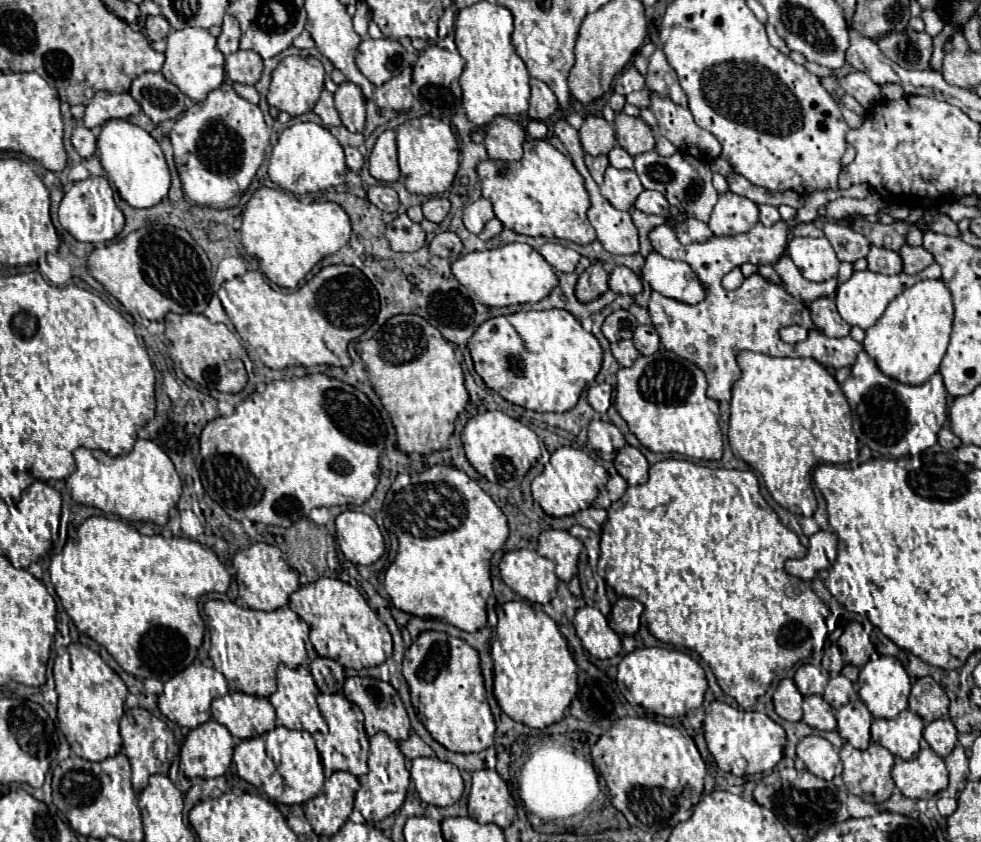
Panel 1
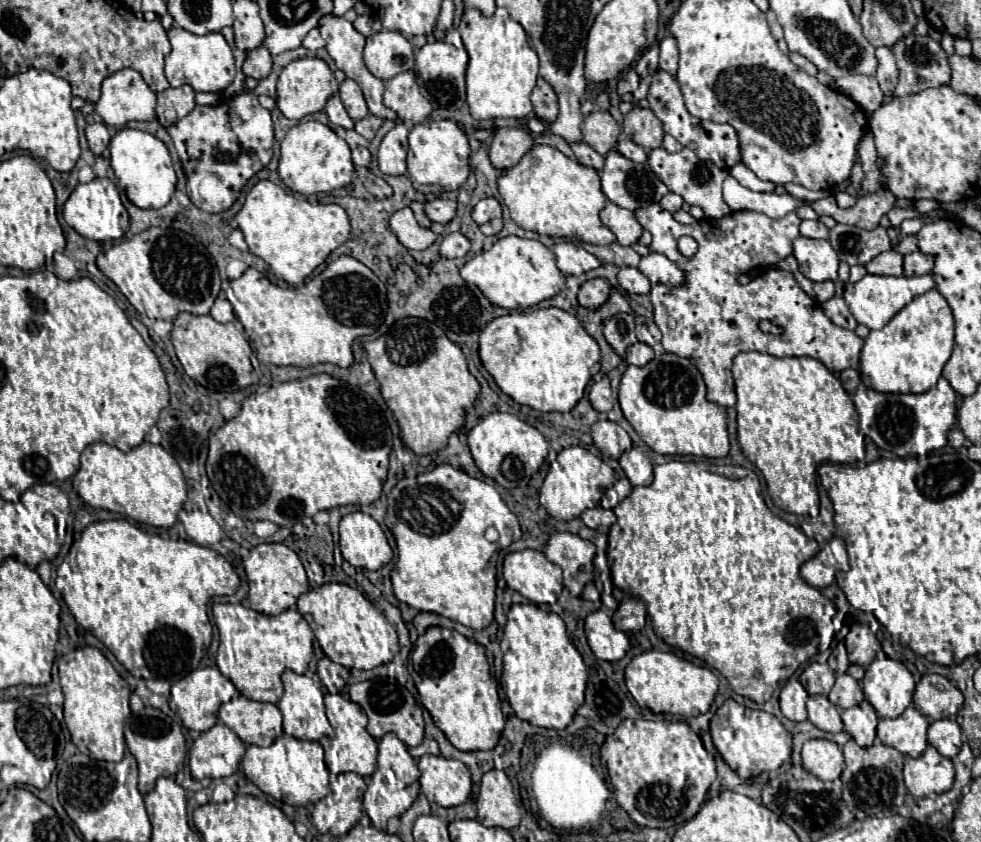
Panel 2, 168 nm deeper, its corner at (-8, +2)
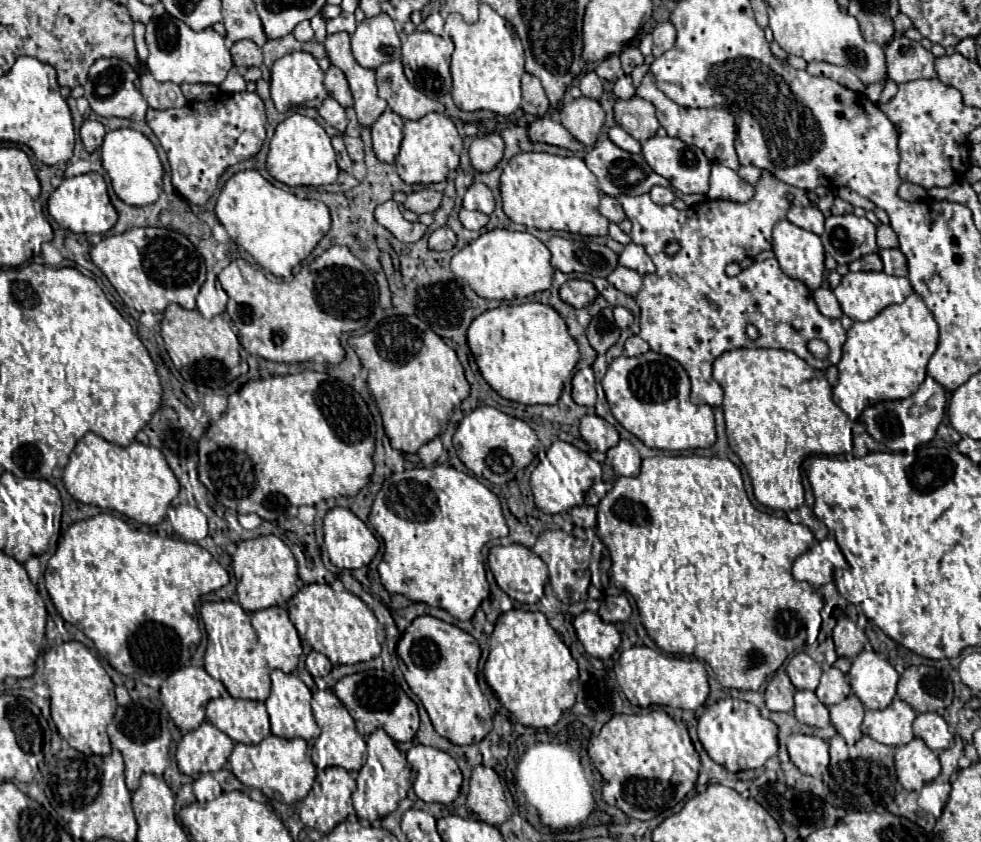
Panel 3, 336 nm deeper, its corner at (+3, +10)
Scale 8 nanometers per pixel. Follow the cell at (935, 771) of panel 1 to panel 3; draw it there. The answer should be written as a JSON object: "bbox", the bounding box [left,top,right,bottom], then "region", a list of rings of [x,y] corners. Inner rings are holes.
{"bbox":[894,737,940,791],"region":[[[918,737],[896,749],[894,763],[898,781],[906,791],[920,791],[924,783],[930,783],[940,775],[938,755]]]}

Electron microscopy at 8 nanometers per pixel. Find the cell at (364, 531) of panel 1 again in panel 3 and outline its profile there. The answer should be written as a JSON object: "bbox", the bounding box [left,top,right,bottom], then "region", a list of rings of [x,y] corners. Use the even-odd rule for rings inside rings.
{"bbox":[324,507,378,569],"region":[[[334,507],[324,517],[324,543],[330,561],[338,569],[366,567],[378,553],[378,539],[374,533],[344,507]]]}

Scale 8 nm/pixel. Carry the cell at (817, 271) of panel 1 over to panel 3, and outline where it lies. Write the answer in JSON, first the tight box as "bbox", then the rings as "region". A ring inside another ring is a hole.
{"bbox":[772,219,824,291],"region":[[[784,219],[774,227],[772,251],[786,275],[796,277],[810,291],[820,287],[824,277],[824,247],[818,235]]]}

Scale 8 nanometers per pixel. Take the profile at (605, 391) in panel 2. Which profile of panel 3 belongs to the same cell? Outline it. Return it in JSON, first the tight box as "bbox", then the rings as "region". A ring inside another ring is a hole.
{"bbox":[572,367,596,407],"region":[[[590,367],[576,371],[574,379],[572,379],[572,399],[578,405],[584,407],[592,407],[596,403],[596,389],[594,389],[596,381],[594,381],[594,373]]]}

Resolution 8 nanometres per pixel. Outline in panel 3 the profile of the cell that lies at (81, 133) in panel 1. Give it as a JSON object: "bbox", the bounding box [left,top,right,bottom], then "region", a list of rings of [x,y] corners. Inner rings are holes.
{"bbox":[80,121,106,153],"region":[[[84,121],[82,129],[80,129],[80,137],[82,137],[82,143],[88,153],[94,153],[102,145],[104,135],[106,135],[106,129],[100,121]]]}

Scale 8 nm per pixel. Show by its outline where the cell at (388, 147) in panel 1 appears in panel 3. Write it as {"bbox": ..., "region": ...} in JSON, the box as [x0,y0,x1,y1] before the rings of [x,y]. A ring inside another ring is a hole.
{"bbox":[372,109,404,163],"region":[[[386,109],[378,121],[372,125],[372,143],[374,153],[380,161],[392,163],[400,151],[404,119],[396,115],[392,109]]]}

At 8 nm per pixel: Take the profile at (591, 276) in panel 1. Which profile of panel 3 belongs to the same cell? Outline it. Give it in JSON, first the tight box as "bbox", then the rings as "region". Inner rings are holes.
{"bbox":[560,279,598,309],"region":[[[570,279],[560,287],[560,299],[566,301],[568,305],[572,305],[574,309],[582,309],[582,307],[592,305],[596,297],[598,297],[598,291],[590,281]]]}

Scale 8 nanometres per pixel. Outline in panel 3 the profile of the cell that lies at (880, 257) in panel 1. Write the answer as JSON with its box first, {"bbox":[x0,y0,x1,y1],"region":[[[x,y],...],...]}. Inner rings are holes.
{"bbox":[850,253,882,271],"region":[[[878,253],[864,255],[858,261],[850,263],[850,271],[882,271],[882,261],[880,261]]]}

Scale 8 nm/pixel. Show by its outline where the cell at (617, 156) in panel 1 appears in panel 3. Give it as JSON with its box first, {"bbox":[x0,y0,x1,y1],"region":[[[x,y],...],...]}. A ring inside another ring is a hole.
{"bbox":[608,125,640,153],"region":[[[614,125],[614,127],[608,131],[608,137],[610,137],[620,149],[624,149],[624,151],[628,151],[628,153],[640,153],[640,143],[638,143],[632,135],[628,135],[620,125]]]}

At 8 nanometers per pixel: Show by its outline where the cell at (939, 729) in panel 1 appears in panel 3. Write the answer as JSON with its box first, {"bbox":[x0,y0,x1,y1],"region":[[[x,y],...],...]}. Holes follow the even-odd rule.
{"bbox":[914,713,954,751],"region":[[[920,713],[914,719],[914,735],[924,739],[924,743],[932,747],[932,751],[942,751],[952,747],[954,739],[948,723],[938,713]]]}

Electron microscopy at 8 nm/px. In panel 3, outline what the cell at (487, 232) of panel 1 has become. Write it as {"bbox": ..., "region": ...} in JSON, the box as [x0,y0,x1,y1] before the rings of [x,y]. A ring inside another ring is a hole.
{"bbox":[460,209,488,231],"region":[[[462,209],[460,211],[460,221],[466,229],[472,229],[472,231],[478,231],[482,229],[486,223],[488,223],[488,215],[486,213],[480,213],[480,211],[468,211],[468,209]]]}

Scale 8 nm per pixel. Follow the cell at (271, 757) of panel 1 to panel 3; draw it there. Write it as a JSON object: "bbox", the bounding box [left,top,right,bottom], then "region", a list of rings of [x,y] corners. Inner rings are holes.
{"bbox":[230,735,316,803],"region":[[[276,735],[266,737],[258,745],[244,745],[238,743],[230,755],[230,769],[250,789],[262,791],[268,799],[280,803],[296,803],[308,795],[312,783],[316,779],[316,767],[310,761],[308,745],[304,739],[282,739]]]}

